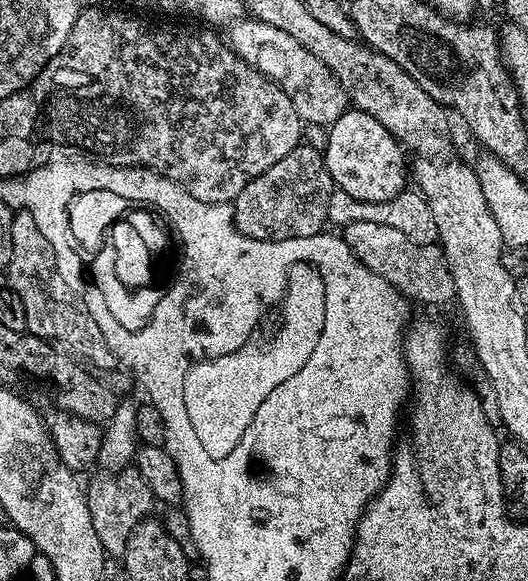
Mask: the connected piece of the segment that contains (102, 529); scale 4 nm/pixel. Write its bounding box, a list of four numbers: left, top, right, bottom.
[86,467,154,559]

